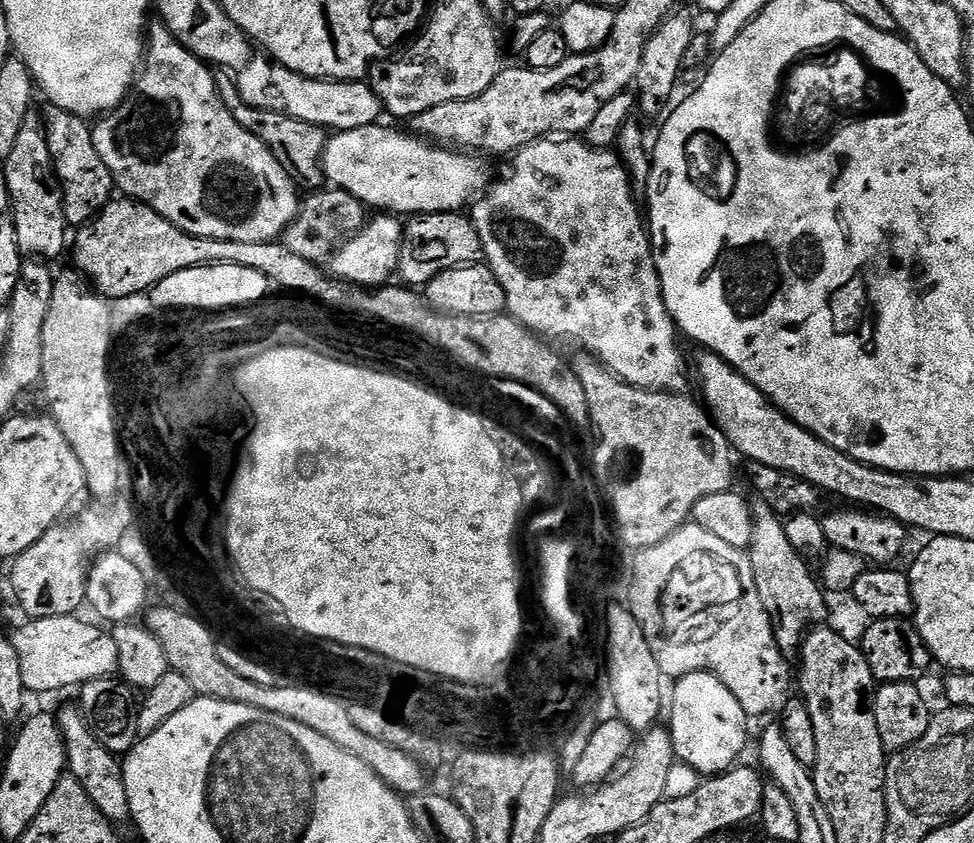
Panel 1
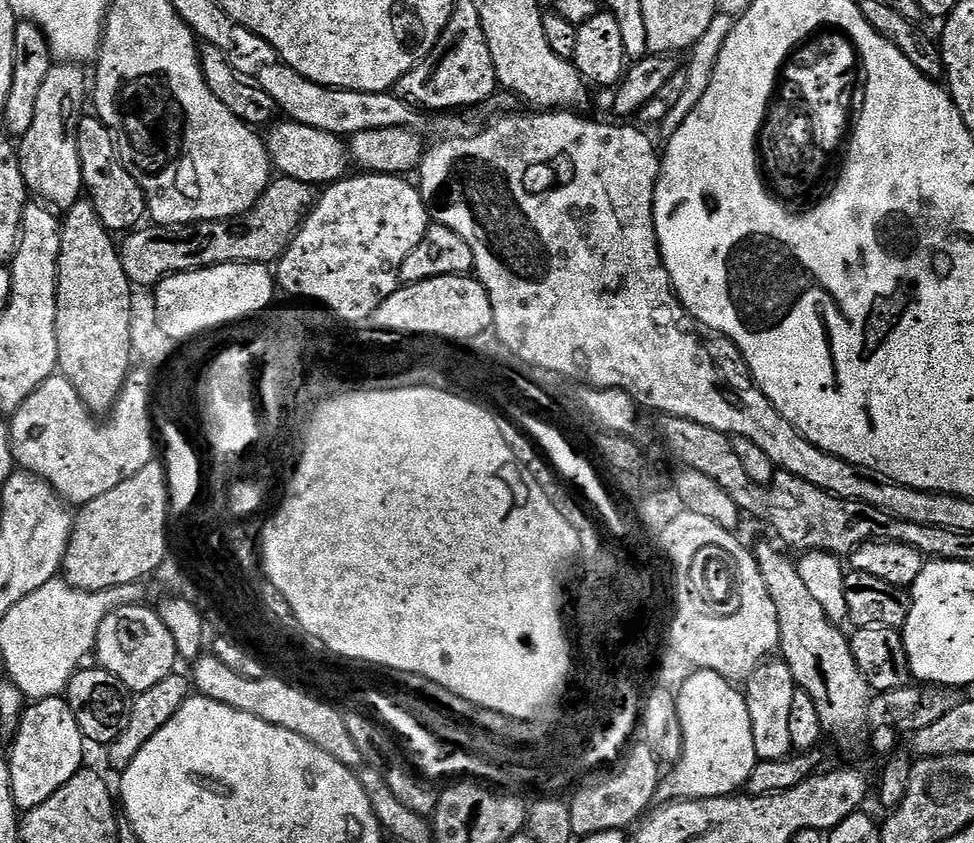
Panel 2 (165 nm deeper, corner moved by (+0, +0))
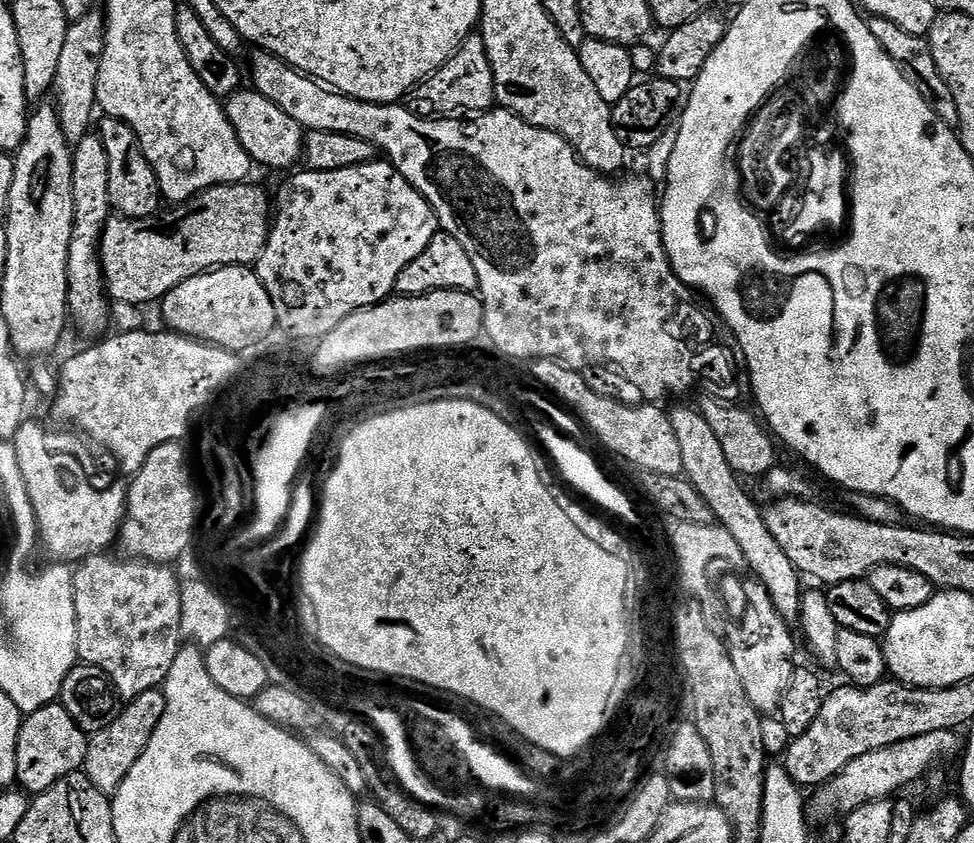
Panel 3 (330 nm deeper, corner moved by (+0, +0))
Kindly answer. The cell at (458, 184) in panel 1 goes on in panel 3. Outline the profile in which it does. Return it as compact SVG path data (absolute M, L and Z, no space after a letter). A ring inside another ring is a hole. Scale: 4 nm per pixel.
M241 90L227 97L224 112L230 118L230 126L234 126L234 134L238 134L238 142L246 150L246 154L257 165L265 164L268 168L295 169L304 155L305 129L300 127L286 110L274 106L262 94L255 90Z

